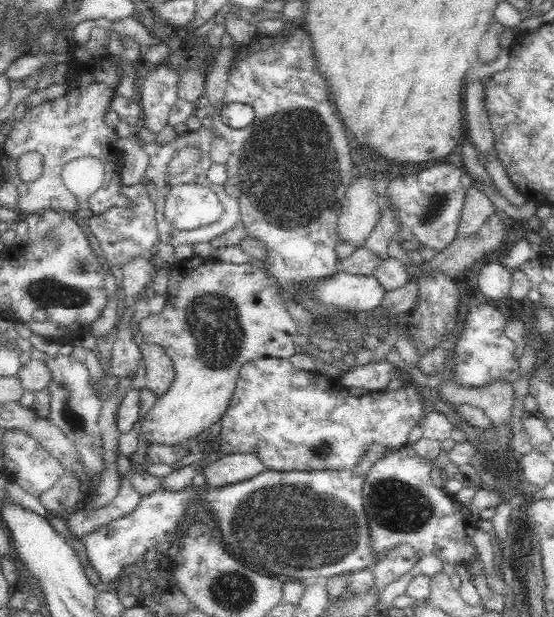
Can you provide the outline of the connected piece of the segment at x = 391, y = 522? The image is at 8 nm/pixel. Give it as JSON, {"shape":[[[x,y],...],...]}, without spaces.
{"shape":[[[410,444],[400,446],[395,448],[395,451],[389,452],[389,454],[381,455],[379,460],[372,465],[372,468],[369,470],[369,473],[366,477],[366,482],[362,488],[362,502],[365,509],[365,515],[367,515],[367,524],[369,527],[369,535],[371,535],[371,555],[375,557],[375,562],[383,560],[391,549],[394,549],[398,544],[407,544],[413,551],[415,551],[415,555],[418,556],[417,560],[423,558],[423,556],[436,556],[443,562],[443,564],[467,564],[470,565],[474,560],[479,559],[479,555],[475,549],[475,545],[473,545],[473,541],[471,538],[474,535],[474,531],[478,528],[477,520],[475,520],[471,516],[471,511],[469,507],[461,505],[459,501],[457,501],[454,496],[452,496],[449,492],[443,490],[443,488],[437,487],[433,484],[430,478],[431,471],[431,462],[428,458],[423,458],[419,456],[415,450],[413,450]]]}

